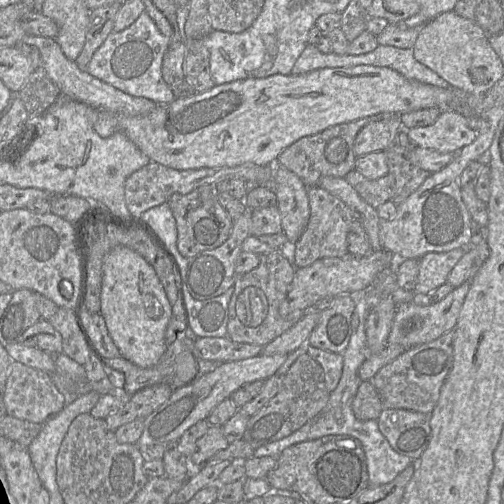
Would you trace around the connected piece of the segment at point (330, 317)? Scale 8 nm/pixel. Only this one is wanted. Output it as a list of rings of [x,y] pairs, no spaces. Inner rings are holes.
[[[353,295],[335,297],[332,305],[320,312],[307,343],[325,351],[342,354],[350,342],[354,307]]]

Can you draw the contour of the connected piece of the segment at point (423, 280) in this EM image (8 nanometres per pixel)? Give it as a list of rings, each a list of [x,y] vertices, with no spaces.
[[[463,246],[448,252],[430,252],[418,260],[418,280],[415,293],[428,293],[447,282],[449,273],[470,246]]]

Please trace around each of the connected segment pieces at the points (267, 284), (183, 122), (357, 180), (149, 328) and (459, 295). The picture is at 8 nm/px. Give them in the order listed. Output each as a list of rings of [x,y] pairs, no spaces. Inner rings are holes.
[[[278,250],[259,256],[260,262],[255,269],[244,274],[236,275],[233,285],[234,292],[228,304],[227,337],[237,343],[248,343],[264,347],[293,327],[303,317],[306,311],[295,310],[286,317],[280,315],[280,303],[287,295],[297,268]]]
[[[357,65],[321,68],[299,75],[274,74],[266,78],[248,78],[215,85],[200,94],[176,98],[169,104],[157,104],[153,111],[141,116],[121,116],[99,111],[94,130],[102,138],[122,131],[151,161],[176,170],[235,167],[244,163],[274,167],[278,155],[288,146],[302,137],[317,134],[331,126],[378,113],[400,115],[430,107],[455,112],[465,108],[478,115],[484,96],[485,94],[466,94],[460,89],[445,89],[421,83],[388,67]]]
[[[354,169],[344,179],[356,192],[375,209],[394,196],[394,178],[387,174],[379,179],[370,180]]]
[[[117,246],[110,250],[102,265],[100,314],[121,356],[142,368],[155,365],[166,351],[165,332],[171,312],[172,305],[153,266],[140,254],[125,246]]]
[[[466,281],[433,305],[419,306],[413,301],[397,305],[388,336],[388,344],[398,344],[404,349],[409,349],[435,340],[446,332],[453,331],[469,287],[470,283]]]

